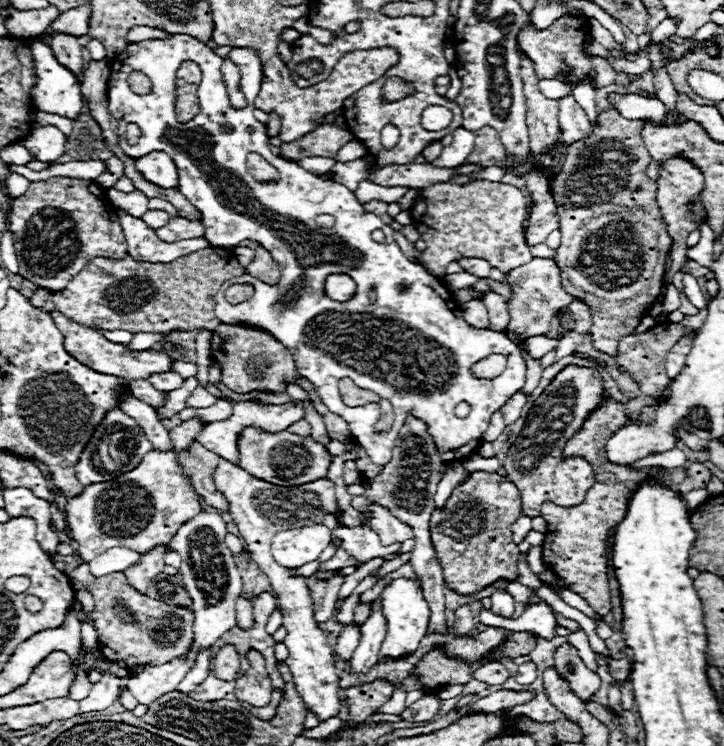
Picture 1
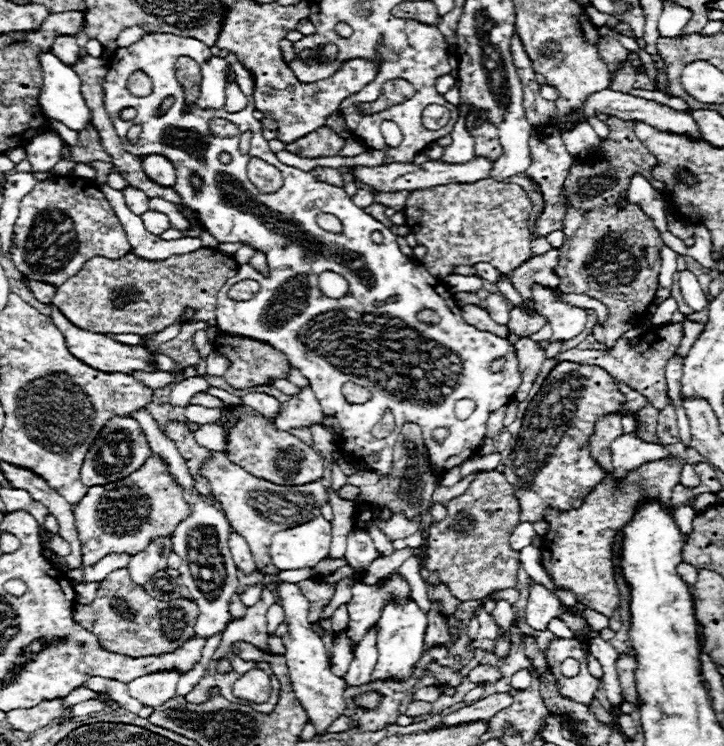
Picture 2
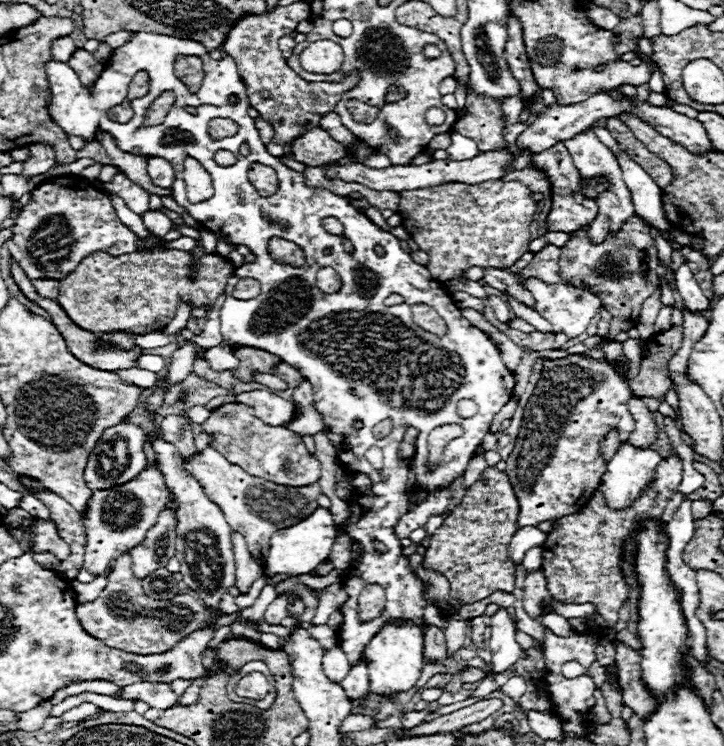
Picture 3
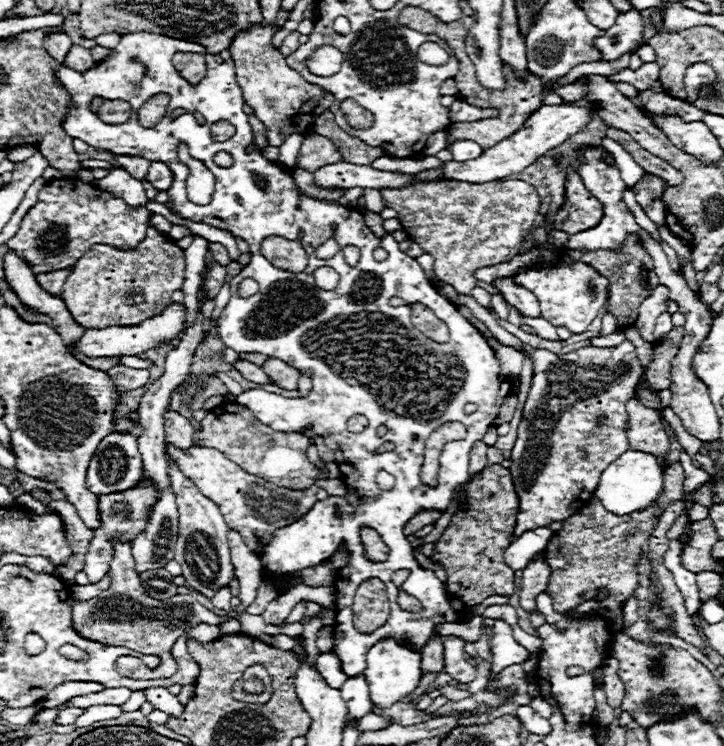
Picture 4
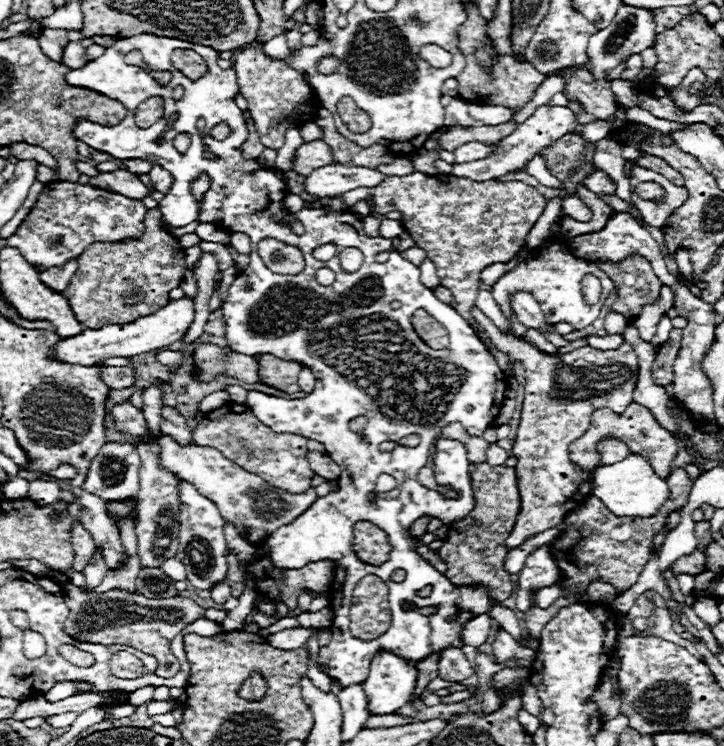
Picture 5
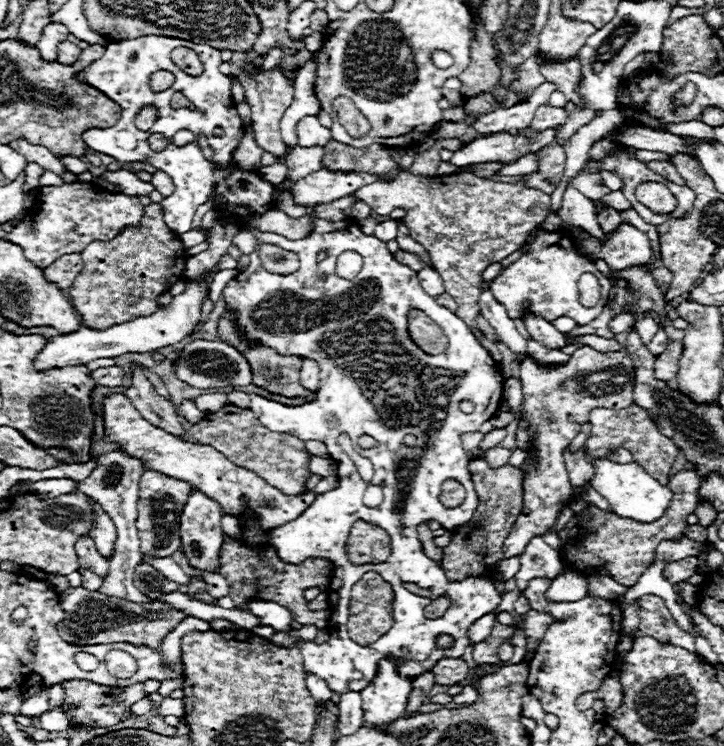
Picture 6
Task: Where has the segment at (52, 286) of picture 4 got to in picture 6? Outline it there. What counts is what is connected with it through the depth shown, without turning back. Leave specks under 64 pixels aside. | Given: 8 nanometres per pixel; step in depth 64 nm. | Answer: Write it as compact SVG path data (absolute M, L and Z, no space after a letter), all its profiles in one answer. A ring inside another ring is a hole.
M64 256L62 260L56 260L50 268L46 268L44 276L52 284L56 284L60 290L66 290L70 288L70 284L74 282L80 270L82 270L80 256Z

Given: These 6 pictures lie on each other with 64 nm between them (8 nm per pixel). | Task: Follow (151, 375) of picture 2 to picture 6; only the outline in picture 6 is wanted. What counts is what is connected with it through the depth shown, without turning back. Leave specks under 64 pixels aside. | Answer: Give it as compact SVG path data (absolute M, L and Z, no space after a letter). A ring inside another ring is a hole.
M110 366L110 368L98 368L92 372L94 380L102 386L122 386L124 382L124 370L118 366Z

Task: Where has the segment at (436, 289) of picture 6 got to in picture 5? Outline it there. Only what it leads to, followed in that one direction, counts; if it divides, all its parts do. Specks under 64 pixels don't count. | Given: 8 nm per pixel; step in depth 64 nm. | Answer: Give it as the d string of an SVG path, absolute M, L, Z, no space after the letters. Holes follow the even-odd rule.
M424 258L424 260L422 260L420 270L422 270L422 282L424 282L428 288L434 290L436 286L440 286L440 280L438 280L438 276L436 276L436 268L434 268L434 264L432 264L430 258Z

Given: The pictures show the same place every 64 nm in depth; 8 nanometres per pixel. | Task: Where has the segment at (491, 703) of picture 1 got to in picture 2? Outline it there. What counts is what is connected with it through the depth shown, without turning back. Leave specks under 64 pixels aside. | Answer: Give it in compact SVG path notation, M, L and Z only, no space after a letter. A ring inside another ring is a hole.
M500 692L500 694L492 694L488 698L480 698L474 704L448 714L444 718L444 726L456 726L462 722L472 722L472 720L488 720L492 718L496 712L508 708L512 704L512 696L508 692Z

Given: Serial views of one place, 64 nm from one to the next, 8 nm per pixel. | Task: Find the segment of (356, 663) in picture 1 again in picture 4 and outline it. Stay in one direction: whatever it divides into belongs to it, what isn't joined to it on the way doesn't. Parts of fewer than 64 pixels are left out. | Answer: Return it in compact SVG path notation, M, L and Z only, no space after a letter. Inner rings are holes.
M364 674L348 678L342 684L340 692L348 704L348 720L358 720L372 710L372 700L368 694L368 682L366 682Z

